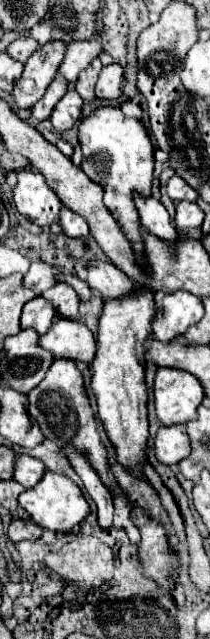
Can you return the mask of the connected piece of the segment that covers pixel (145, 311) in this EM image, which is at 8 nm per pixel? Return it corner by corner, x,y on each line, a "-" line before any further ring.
139,290
137,294
109,300
99,318
97,354
91,364
93,378
91,390
97,398
99,420
117,450
117,460
127,466
135,476
141,476
137,464
145,460
145,446
149,438
147,422
147,386
143,382
145,366
145,338
151,334
153,320
153,294

